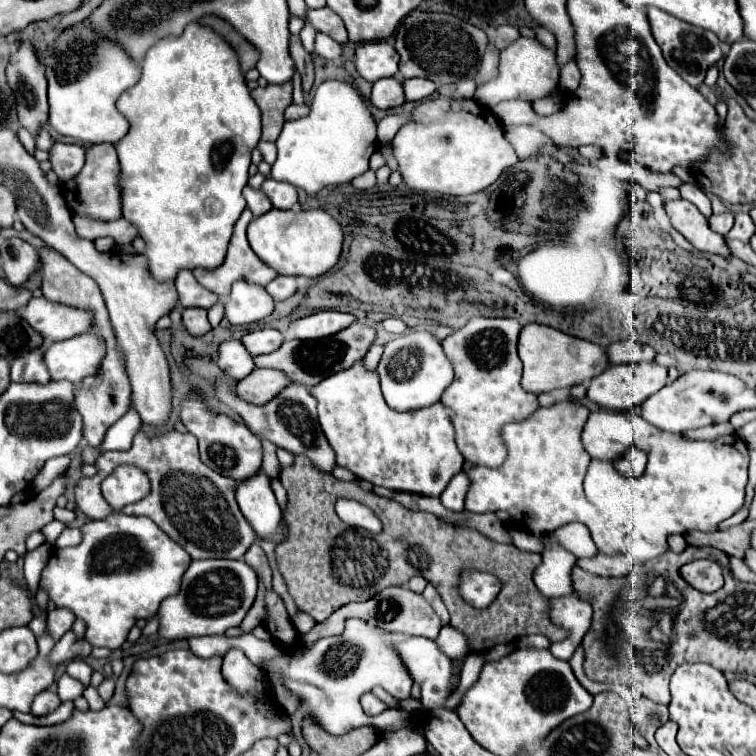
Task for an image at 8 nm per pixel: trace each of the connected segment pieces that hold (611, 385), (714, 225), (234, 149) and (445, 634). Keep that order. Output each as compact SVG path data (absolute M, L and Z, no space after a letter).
M656 362L646 364L610 364L600 376L590 380L588 384L588 398L610 410L630 410L640 406L648 396L656 394L660 388L668 384L668 370L664 366L658 366Z
M722 212L722 214L712 214L708 218L710 222L710 228L714 232L720 232L720 234L728 234L728 230L732 228L732 222L734 222L734 216L732 212Z
M192 22L186 26L186 30L180 36L170 36L170 38L162 38L158 40L158 44L154 44L142 62L142 78L138 80L138 84L134 84L132 88L128 88L120 100L118 100L118 110L128 118L130 122L130 132L116 144L116 152L120 158L120 188L122 188L122 216L132 222L140 236L146 240L148 250L144 252L148 262L150 262L150 272L156 280L166 282L166 280L174 280L180 268L218 268L224 262L226 256L226 248L232 236L232 226L236 224L238 216L242 214L242 210L246 208L246 202L242 198L242 188L248 182L248 168L252 164L252 150L256 148L258 140L260 140L260 108L254 102L254 98L250 96L250 90L246 86L246 78L244 72L240 68L238 62L238 54L230 48L230 44L220 38L212 28L200 26L198 22Z
M446 624L442 630L440 630L440 648L446 650L446 654L450 654L450 658L458 660L458 658L466 658L468 656L468 640L462 632L458 632L456 628L452 628L450 624Z

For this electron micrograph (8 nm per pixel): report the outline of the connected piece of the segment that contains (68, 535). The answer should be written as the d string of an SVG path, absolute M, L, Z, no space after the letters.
M66 528L60 538L54 542L56 548L68 548L68 546L78 546L82 542L82 532L78 528Z

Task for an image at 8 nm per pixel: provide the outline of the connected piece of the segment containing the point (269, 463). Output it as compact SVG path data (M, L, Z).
M268 442L268 446L264 446L264 464L262 464L262 470L270 476L270 478L276 478L280 474L280 464L278 464L278 458L276 458L276 446Z

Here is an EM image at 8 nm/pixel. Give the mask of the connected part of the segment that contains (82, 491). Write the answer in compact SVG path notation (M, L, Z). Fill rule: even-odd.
M138 432L134 436L134 444L130 450L110 452L110 456L100 456L96 460L98 474L94 478L82 478L76 486L76 502L86 516L94 520L110 516L110 506L106 504L100 492L100 484L120 464L144 468L146 476L150 478L150 494L136 504L124 506L122 512L130 516L152 518L192 558L236 560L242 558L246 550L252 546L254 530L248 526L246 518L242 516L236 504L234 498L236 482L202 464L198 454L198 442L192 434L166 432L164 436L150 438L144 432Z

